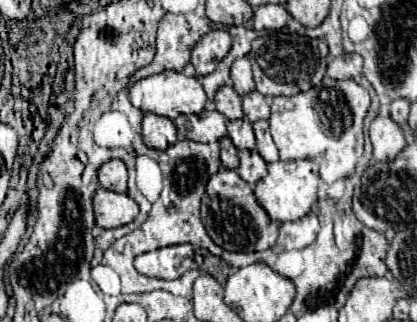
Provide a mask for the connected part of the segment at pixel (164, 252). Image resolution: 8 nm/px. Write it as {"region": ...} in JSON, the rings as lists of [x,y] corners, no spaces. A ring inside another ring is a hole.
{"region":[[[179,244],[145,252],[135,258],[135,268],[143,276],[175,280],[193,268],[193,246]]]}

